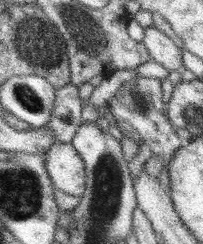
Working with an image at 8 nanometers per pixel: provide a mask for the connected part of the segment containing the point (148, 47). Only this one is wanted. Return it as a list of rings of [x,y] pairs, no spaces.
[[[154,26],[144,28],[139,44],[147,51],[149,61],[162,65],[166,71],[181,71],[181,50]]]

